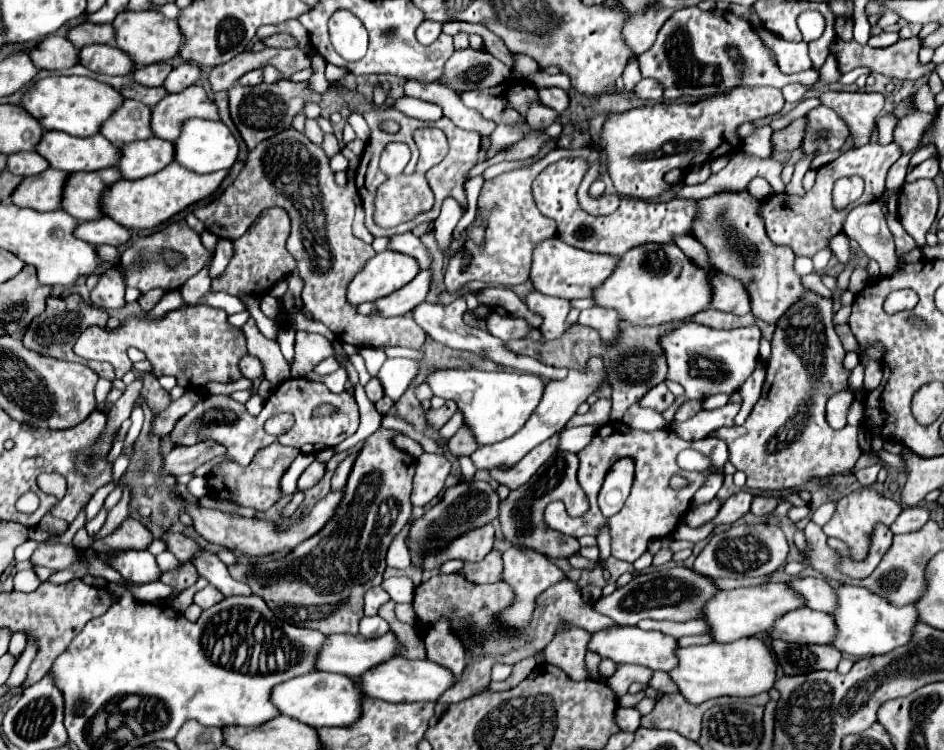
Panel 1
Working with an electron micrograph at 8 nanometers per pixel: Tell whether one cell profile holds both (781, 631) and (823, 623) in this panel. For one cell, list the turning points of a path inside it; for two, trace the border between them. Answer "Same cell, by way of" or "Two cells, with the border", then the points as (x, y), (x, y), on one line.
Same cell, by way of (816, 621)

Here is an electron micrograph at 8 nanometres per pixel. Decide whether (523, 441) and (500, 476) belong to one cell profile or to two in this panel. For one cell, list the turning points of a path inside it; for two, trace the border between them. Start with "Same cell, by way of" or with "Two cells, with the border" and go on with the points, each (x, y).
Two cells, with the border (490, 472), (494, 469), (511, 469), (532, 451), (534, 447), (543, 443), (546, 439), (559, 434)

